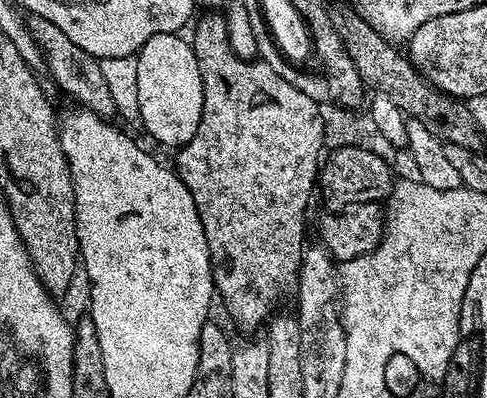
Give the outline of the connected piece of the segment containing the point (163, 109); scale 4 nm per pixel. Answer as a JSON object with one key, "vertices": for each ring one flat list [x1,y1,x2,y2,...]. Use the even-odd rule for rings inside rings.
{"vertices":[[176,32,155,34,142,45,135,57,138,64,140,124,157,142,172,149,184,146,195,135,203,111,202,73,199,72,198,58,192,44,181,37]]}

